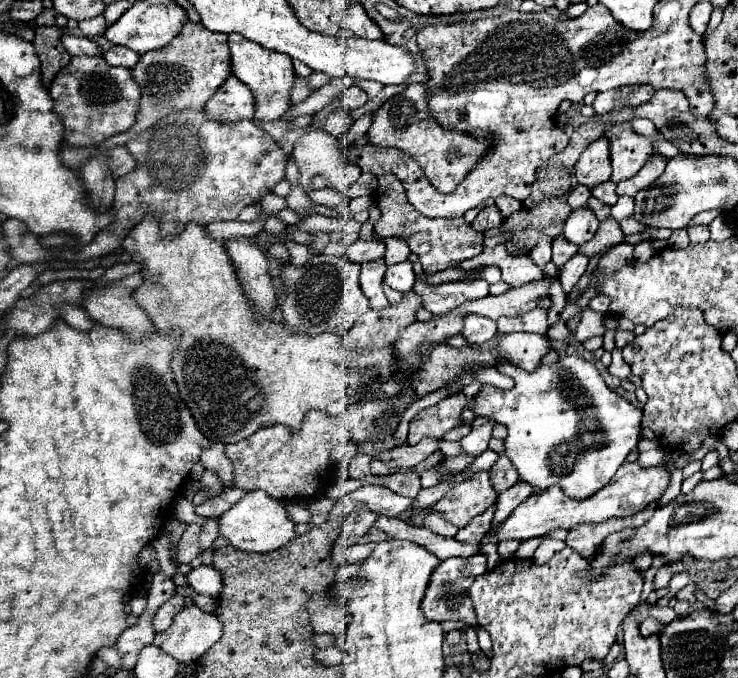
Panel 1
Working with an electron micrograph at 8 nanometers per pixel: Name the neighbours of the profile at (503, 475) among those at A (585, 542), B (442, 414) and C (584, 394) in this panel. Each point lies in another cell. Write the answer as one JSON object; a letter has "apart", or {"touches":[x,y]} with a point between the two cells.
{"A":"apart","B":"apart","C":{"touches":[511,463]}}

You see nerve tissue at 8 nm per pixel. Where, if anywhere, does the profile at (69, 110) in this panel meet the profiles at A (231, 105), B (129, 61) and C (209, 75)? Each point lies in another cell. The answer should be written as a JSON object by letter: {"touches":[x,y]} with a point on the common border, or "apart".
{"A":"apart","B":{"touches":[115,65]},"C":{"touches":[136,112]}}

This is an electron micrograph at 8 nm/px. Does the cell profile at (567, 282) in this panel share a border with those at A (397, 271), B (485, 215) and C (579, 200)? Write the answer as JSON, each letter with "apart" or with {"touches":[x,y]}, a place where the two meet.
{"A":"apart","B":"apart","C":"apart"}

